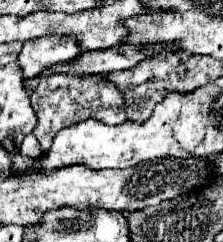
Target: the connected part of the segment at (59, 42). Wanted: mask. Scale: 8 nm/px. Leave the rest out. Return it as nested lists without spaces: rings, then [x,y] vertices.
[[[43,36],[37,38],[35,42],[33,40],[25,42],[19,54],[19,64],[23,68],[25,78],[35,78],[41,70],[57,62],[73,60],[81,52],[83,50],[79,48],[73,36]]]

